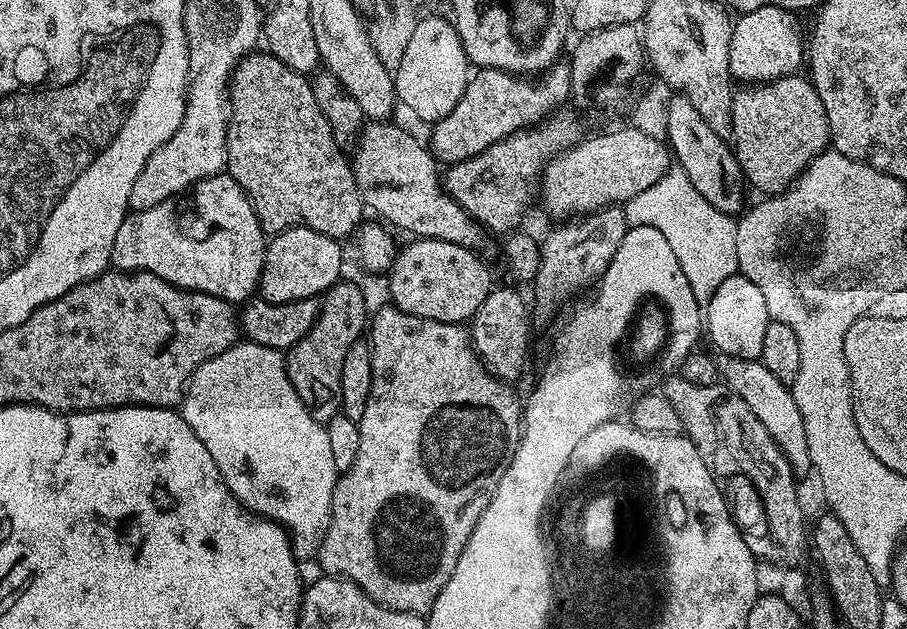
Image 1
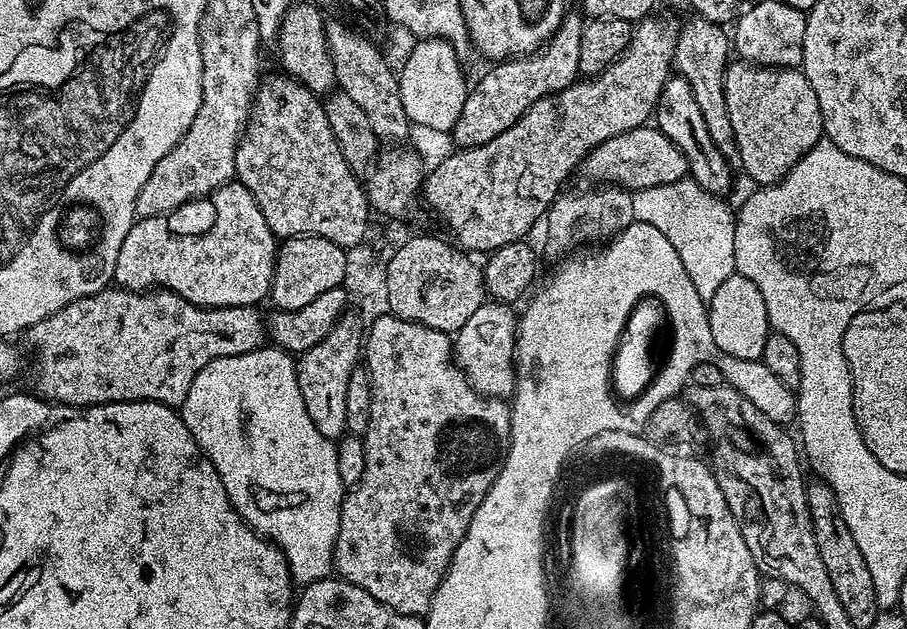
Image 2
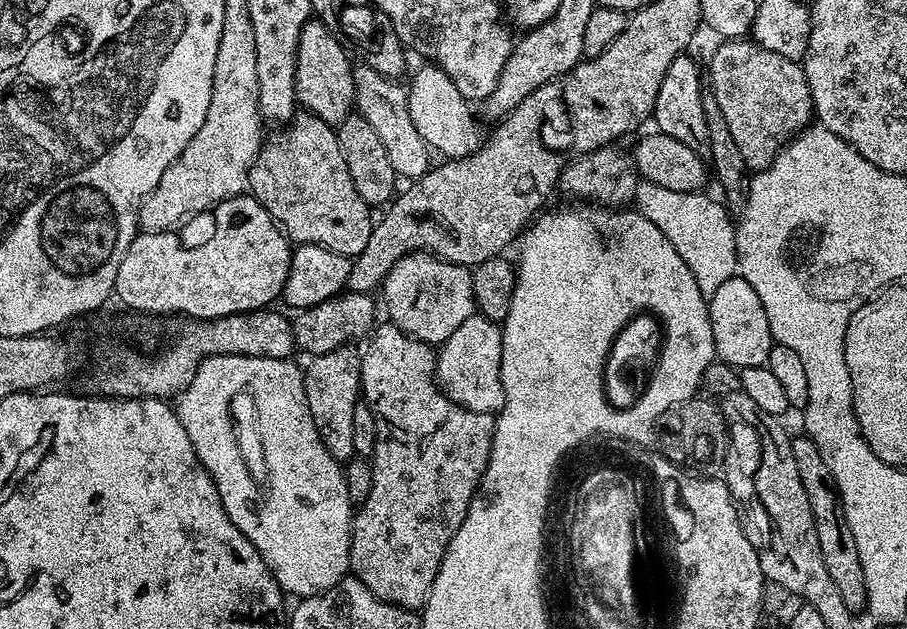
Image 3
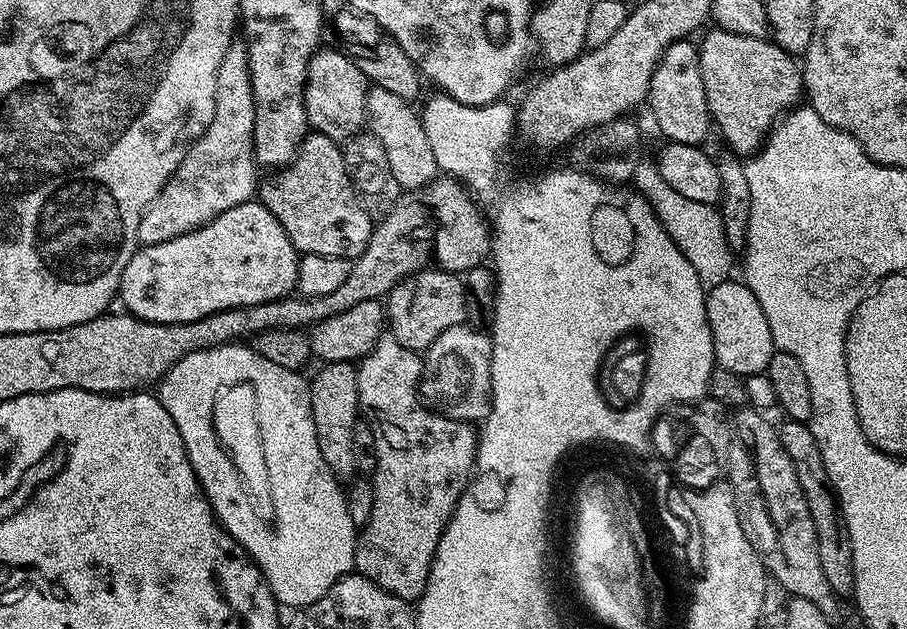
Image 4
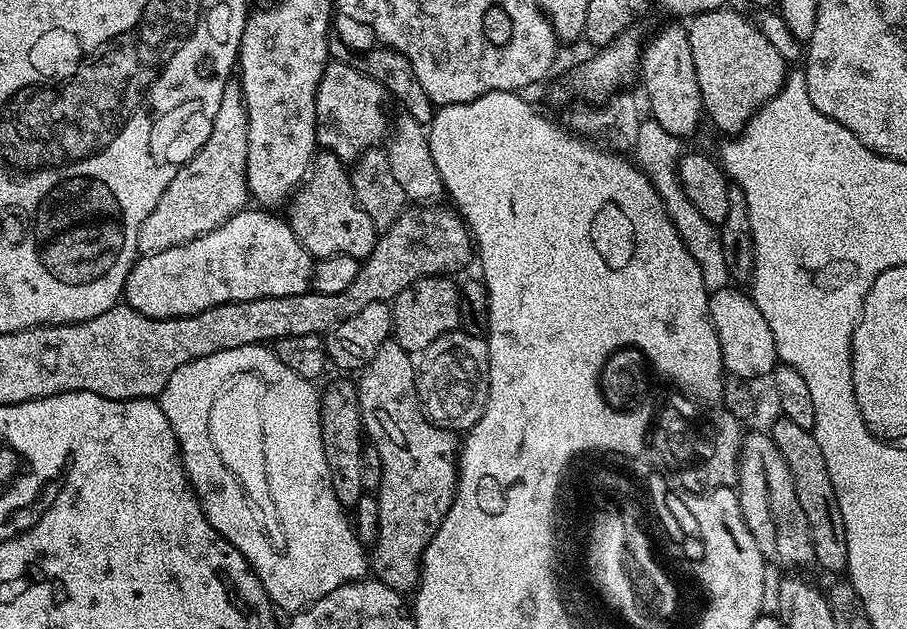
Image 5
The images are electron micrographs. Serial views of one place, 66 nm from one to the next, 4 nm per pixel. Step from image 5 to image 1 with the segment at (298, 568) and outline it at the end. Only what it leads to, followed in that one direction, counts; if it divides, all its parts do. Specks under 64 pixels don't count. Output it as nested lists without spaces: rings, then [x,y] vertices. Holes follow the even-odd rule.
[[[237,342],[222,350],[222,354],[202,362],[184,393],[182,415],[190,430],[194,430],[198,442],[210,450],[210,458],[214,458],[214,466],[218,466],[234,498],[238,498],[248,511],[281,524],[292,541],[297,561],[305,562],[311,556],[313,559],[319,553],[320,542],[332,521],[338,473],[327,427],[319,424],[302,398],[298,398],[288,377],[285,353],[261,344]]]

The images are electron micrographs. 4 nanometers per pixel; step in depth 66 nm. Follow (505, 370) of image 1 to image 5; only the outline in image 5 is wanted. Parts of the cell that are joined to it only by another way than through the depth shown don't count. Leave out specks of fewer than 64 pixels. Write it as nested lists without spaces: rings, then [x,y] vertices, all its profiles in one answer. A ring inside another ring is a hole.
[[[462,330],[440,336],[419,357],[416,397],[431,424],[457,434],[467,433],[482,418],[488,401],[488,341]]]

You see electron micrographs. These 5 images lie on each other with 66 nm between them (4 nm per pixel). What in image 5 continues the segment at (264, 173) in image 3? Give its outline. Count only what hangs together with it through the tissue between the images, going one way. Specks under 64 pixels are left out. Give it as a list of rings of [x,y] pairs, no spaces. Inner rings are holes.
[[[321,151],[317,155],[312,171],[303,184],[292,193],[287,201],[286,219],[294,230],[298,242],[314,258],[325,256],[349,256],[363,262],[374,250],[378,230],[374,222],[356,201],[352,189],[352,177],[345,161],[338,159],[333,152]]]

